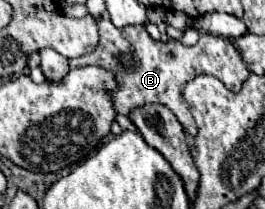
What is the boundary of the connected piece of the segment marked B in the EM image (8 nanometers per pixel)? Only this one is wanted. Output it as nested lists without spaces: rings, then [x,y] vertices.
[[[98,19],[98,31],[100,31],[100,43],[92,53],[86,53],[78,59],[68,59],[56,53],[54,49],[40,49],[40,69],[44,71],[44,77],[52,83],[60,83],[70,69],[96,65],[102,69],[108,69],[116,79],[116,89],[112,95],[112,105],[116,113],[128,115],[132,109],[148,103],[160,103],[166,105],[182,123],[184,131],[190,135],[198,133],[196,121],[190,113],[190,107],[186,105],[182,91],[188,81],[192,81],[196,75],[214,75],[218,77],[230,91],[238,91],[242,83],[248,79],[248,69],[240,59],[240,53],[236,53],[230,39],[220,35],[202,33],[198,43],[192,47],[186,47],[178,39],[170,41],[154,41],[142,25],[132,25],[124,29],[116,29],[110,19]]]

